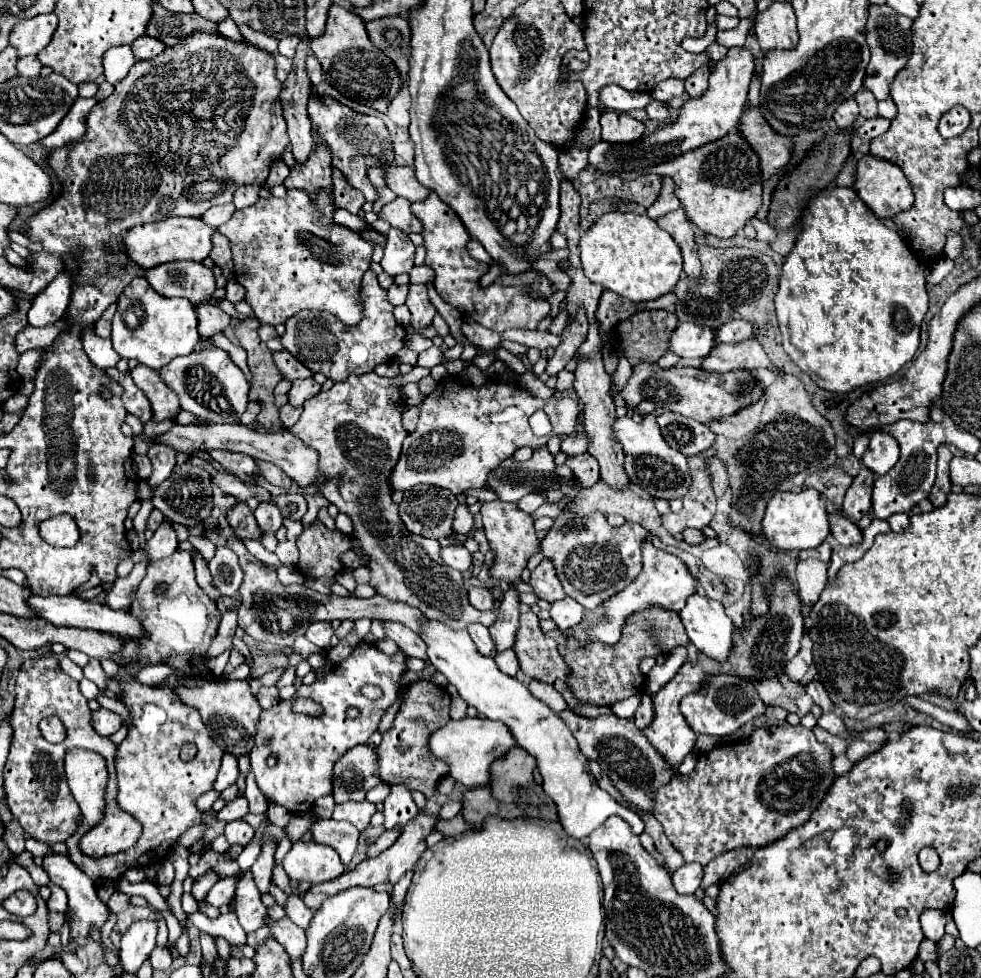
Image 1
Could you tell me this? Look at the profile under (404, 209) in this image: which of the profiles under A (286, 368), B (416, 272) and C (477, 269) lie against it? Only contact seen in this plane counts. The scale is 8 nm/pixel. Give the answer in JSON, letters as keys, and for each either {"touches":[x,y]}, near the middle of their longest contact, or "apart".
{"A":"apart","B":"apart","C":{"touches":[416,217]}}

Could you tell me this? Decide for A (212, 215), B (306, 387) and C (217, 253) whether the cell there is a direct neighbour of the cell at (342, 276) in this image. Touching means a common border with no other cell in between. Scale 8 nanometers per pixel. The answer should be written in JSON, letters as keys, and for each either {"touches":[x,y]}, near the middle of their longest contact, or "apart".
{"A":{"touches":[228,220]},"B":"apart","C":{"touches":[230,249]}}

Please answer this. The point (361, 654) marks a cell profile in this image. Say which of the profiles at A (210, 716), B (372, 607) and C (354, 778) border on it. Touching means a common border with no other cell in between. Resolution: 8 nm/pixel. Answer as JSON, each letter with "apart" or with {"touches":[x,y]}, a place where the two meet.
{"A":{"touches":[256,732]},"B":"apart","C":{"touches":[339,759]}}

